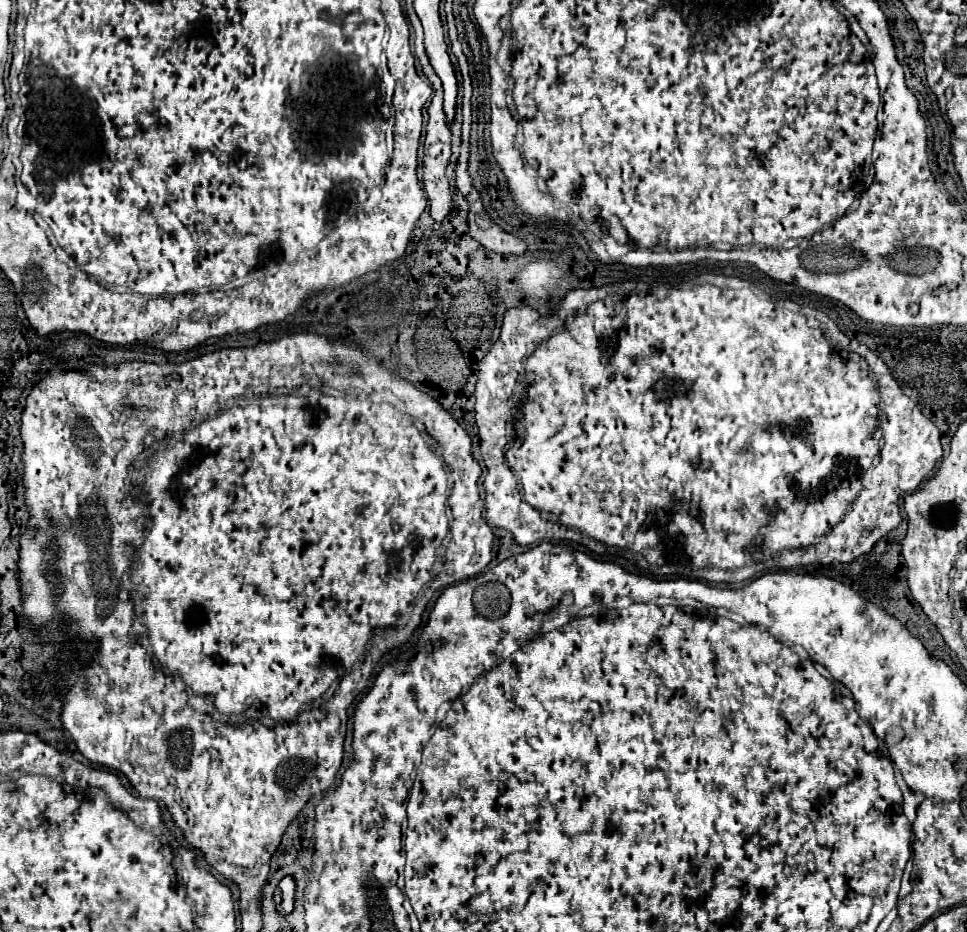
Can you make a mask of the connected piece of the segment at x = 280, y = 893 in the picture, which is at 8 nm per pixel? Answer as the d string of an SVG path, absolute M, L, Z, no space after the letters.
M285 876L285 878L277 884L275 894L273 894L277 912L279 912L281 916L291 914L291 910L293 910L293 898L295 898L295 880L293 880L291 876Z

